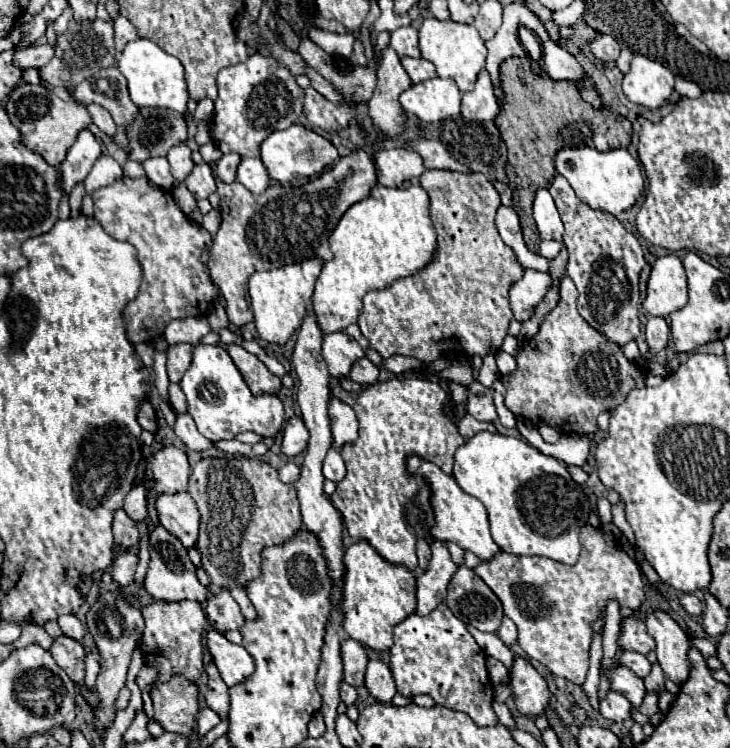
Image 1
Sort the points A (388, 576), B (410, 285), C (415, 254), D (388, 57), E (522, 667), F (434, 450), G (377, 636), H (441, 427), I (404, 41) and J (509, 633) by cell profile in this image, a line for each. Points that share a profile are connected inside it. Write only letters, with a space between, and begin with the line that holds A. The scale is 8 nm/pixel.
A G
B
C
D
E
F H
I
J

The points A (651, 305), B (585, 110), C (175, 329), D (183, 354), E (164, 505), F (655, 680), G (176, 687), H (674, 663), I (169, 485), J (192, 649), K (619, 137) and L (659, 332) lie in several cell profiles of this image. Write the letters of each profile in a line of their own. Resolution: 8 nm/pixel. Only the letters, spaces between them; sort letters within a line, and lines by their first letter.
A
B K
C
D
E
F
G
H
I
J
L

